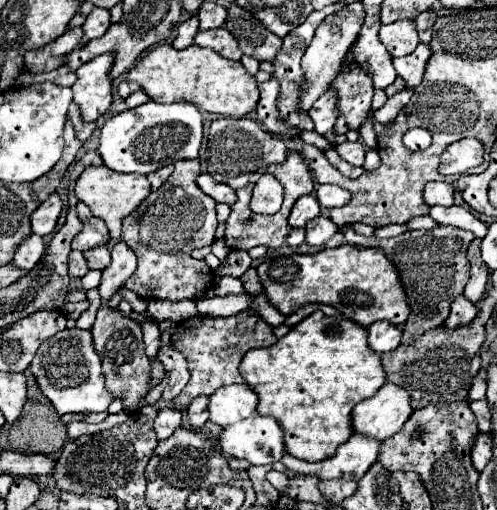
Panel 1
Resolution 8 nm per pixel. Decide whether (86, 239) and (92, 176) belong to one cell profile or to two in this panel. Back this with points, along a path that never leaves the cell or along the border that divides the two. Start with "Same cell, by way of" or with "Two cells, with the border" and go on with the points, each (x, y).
Two cells, with the border (79, 202), (85, 203), (85, 205), (89, 207), (91, 213), (93, 213), (95, 217), (100, 217), (105, 222), (105, 225), (109, 230), (110, 239)

